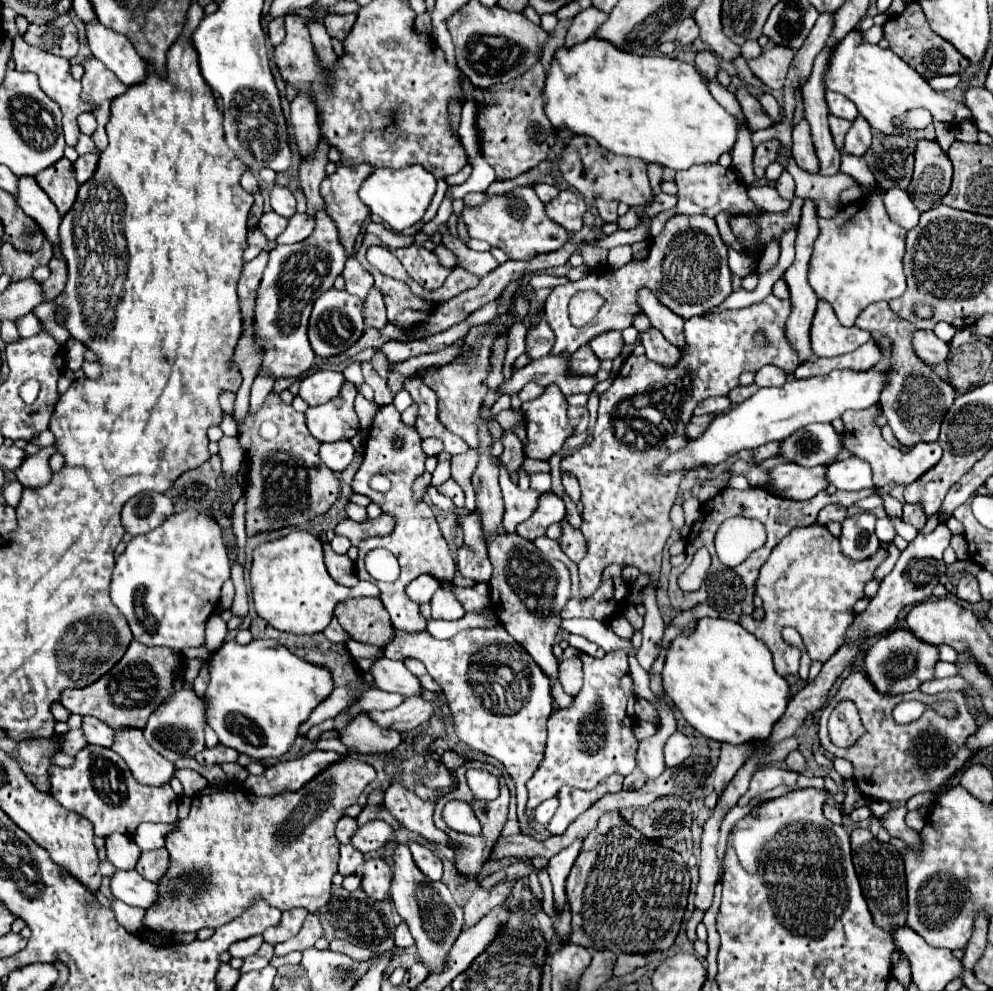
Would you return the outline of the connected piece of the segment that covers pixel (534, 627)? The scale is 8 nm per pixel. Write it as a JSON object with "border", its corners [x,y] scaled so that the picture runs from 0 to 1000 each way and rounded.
{"border":[[[498,540],[490,546],[492,566],[496,570],[494,615],[513,641],[537,663],[553,685],[563,685],[563,667],[555,653],[565,633],[565,615],[575,602],[575,580],[565,566],[541,564],[535,546],[521,540]]]}

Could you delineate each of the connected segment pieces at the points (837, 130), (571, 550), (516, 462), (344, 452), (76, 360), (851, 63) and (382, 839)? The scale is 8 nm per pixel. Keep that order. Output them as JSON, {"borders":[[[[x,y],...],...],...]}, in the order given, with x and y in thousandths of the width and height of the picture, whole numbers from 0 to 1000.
{"borders":[[[[835,116],[837,136],[839,136],[841,148],[843,148],[845,152],[849,152],[849,138],[851,138],[851,134],[853,134],[855,126],[857,126],[857,122],[853,122],[853,120],[845,120],[845,118],[841,118],[841,116]]],[[[565,528],[565,532],[567,532],[567,540],[565,540],[565,544],[563,544],[565,554],[571,558],[571,562],[573,562],[575,566],[583,568],[583,566],[589,562],[589,558],[591,558],[589,542],[587,542],[585,536],[577,534],[573,528]]],[[[507,437],[507,449],[509,449],[509,455],[507,455],[505,463],[515,477],[515,475],[523,473],[527,467],[527,447],[523,445],[523,441],[519,437]]],[[[339,445],[339,447],[323,447],[323,465],[333,475],[345,475],[358,459],[358,451],[353,445]]],[[[69,338],[69,344],[65,348],[65,366],[72,374],[80,374],[84,364],[86,364],[86,356],[88,356],[88,348],[84,344],[78,344],[76,340]]],[[[863,29],[853,33],[837,49],[829,84],[831,90],[843,92],[851,96],[855,102],[859,102],[865,116],[871,118],[879,130],[895,136],[899,134],[899,120],[907,118],[913,110],[921,110],[921,108],[932,108],[938,112],[940,122],[950,122],[958,126],[978,120],[976,110],[972,110],[972,106],[962,104],[948,94],[942,94],[927,76],[923,76],[911,62],[907,62],[905,55],[901,55],[897,49],[889,49],[885,45],[873,43],[867,31]]],[[[374,828],[372,832],[366,832],[360,837],[353,845],[353,853],[362,857],[364,861],[380,859],[384,857],[392,847],[396,845],[396,835],[388,828]]]]}

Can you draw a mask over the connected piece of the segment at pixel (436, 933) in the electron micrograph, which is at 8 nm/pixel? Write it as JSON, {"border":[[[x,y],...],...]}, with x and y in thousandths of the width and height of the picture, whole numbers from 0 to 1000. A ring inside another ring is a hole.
{"border":[[[410,853],[398,855],[398,883],[392,897],[392,905],[400,917],[400,921],[408,927],[414,937],[414,943],[420,954],[420,962],[424,972],[432,978],[432,982],[444,982],[448,978],[448,968],[466,939],[466,917],[458,911],[454,899],[444,889],[432,889],[420,873],[416,873],[414,861]]]}

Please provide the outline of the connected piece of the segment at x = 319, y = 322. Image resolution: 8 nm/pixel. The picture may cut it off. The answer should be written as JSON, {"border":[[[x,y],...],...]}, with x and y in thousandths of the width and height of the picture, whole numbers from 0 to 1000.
{"border":[[[331,292],[327,294],[315,308],[313,320],[311,320],[311,346],[317,354],[319,360],[337,360],[347,356],[353,348],[360,346],[360,342],[366,338],[368,334],[368,326],[366,326],[366,318],[364,318],[364,310],[366,304],[351,298],[349,294],[339,294],[339,292]]]}

